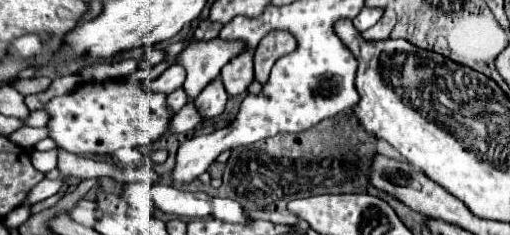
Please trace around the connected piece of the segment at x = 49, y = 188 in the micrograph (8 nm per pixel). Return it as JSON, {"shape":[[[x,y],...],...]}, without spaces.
{"shape":[[[59,176],[57,180],[43,178],[39,184],[33,186],[33,190],[29,192],[25,204],[27,204],[27,206],[33,206],[33,204],[37,204],[37,202],[49,198],[49,196],[55,196],[55,194],[61,190],[61,186],[63,186],[63,176]]]}

